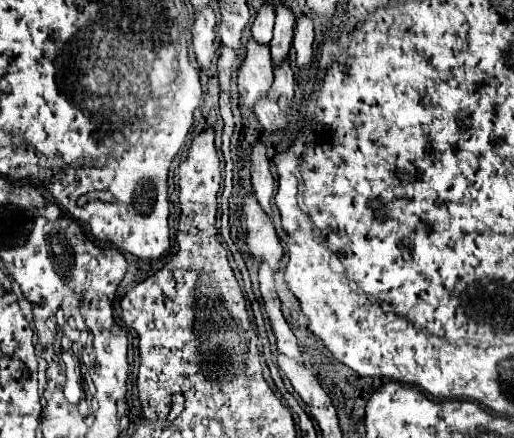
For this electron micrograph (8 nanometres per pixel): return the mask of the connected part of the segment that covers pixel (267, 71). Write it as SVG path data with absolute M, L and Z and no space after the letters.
M253 37L247 41L245 55L239 67L239 95L241 105L253 107L263 97L273 81L273 63L269 57L269 45L257 45Z

